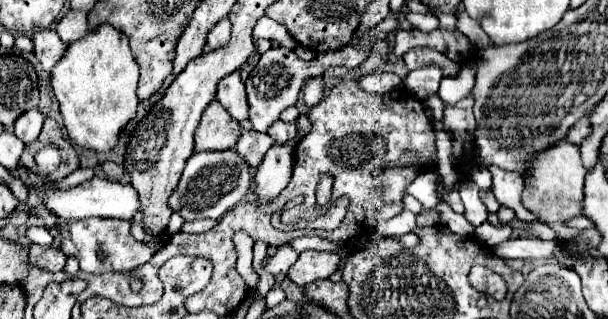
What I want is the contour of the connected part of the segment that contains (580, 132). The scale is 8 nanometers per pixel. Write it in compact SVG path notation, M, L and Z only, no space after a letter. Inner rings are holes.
M584 118L584 122L578 122L578 126L572 126L572 130L568 132L568 142L572 142L574 146L580 146L582 140L592 134L592 128L590 128L590 122Z

